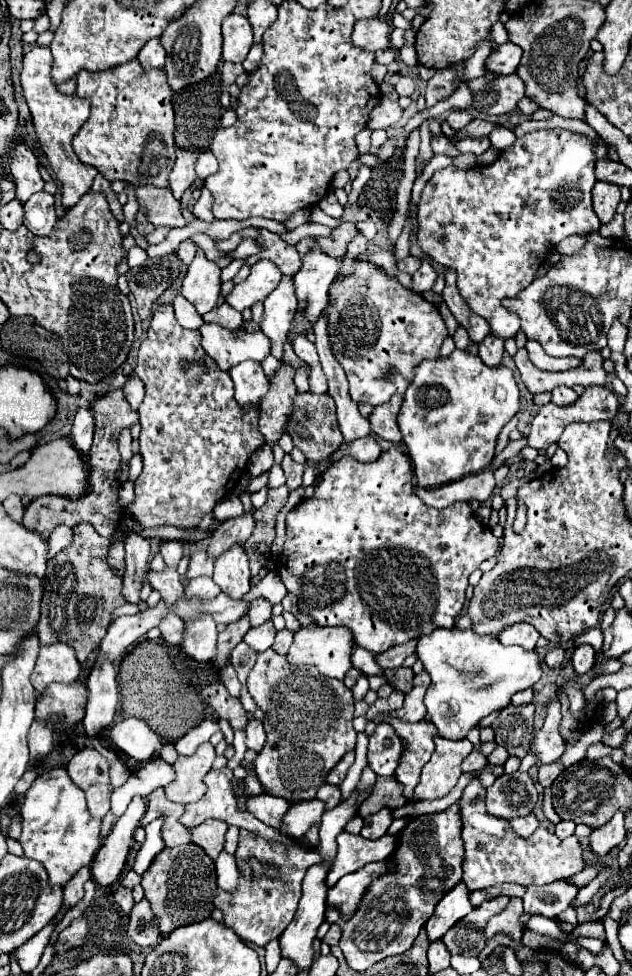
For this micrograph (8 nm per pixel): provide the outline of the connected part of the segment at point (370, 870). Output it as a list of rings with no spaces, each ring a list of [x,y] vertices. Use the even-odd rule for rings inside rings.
[[[388,860],[384,862],[374,862],[374,864],[368,864],[366,868],[354,872],[354,874],[346,874],[344,878],[340,878],[328,892],[328,898],[326,902],[328,904],[334,904],[342,910],[342,914],[346,918],[352,916],[354,908],[358,908],[358,902],[366,890],[366,886],[370,884],[370,880],[374,876],[380,876],[382,872],[386,872],[390,866],[388,866]]]

